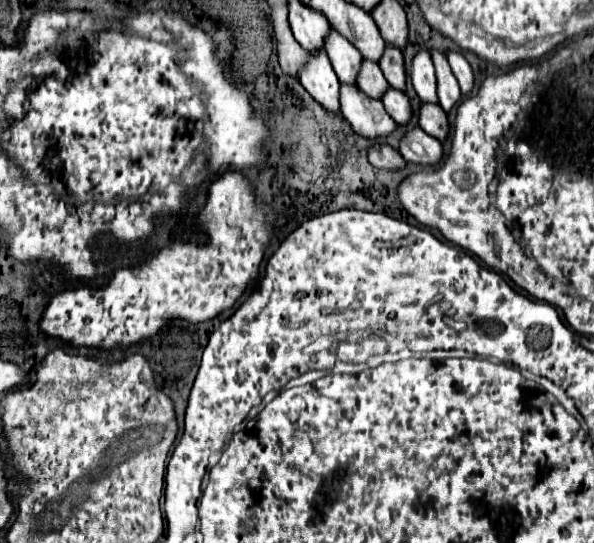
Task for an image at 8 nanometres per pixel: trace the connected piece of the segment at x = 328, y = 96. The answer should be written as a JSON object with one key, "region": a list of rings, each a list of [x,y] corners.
{"region":[[[322,49],[308,55],[306,63],[300,69],[298,79],[318,103],[322,103],[328,111],[340,113],[340,101],[338,101],[340,83],[328,61],[328,55]]]}

